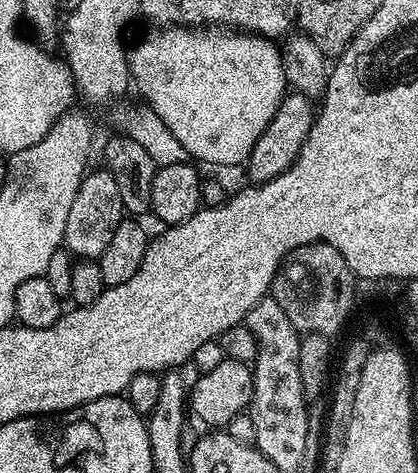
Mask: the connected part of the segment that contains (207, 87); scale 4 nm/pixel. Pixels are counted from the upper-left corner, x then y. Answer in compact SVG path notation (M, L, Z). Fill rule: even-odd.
M165 26L163 28L152 28L152 31L136 47L131 47L128 50L128 73L134 90L137 90L144 97L141 99L151 110L158 112L158 118L162 120L162 124L166 124L166 128L170 128L170 132L174 132L178 144L182 144L182 148L186 148L189 159L195 160L197 163L205 162L208 166L236 166L239 162L240 165L247 163L258 136L262 136L266 124L270 124L274 112L278 112L278 104L284 99L286 83L284 81L284 61L280 51L281 47L273 39L261 38L259 34L249 34L235 28Z

